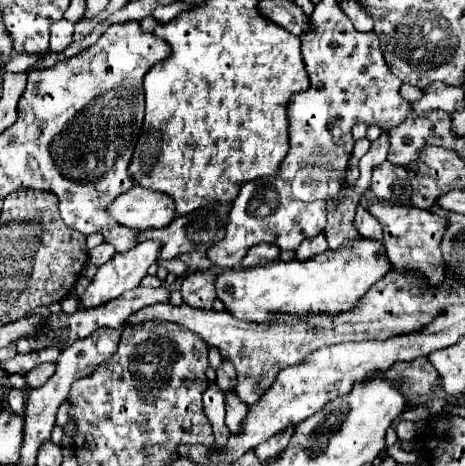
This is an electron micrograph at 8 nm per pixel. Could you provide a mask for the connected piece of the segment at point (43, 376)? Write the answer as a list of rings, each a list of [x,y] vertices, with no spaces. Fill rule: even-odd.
[[[55,364],[37,366],[37,370],[31,370],[29,374],[25,374],[27,386],[29,386],[29,388],[39,388],[39,386],[43,386],[43,384],[49,380],[49,376],[53,374],[53,370],[55,370]]]

